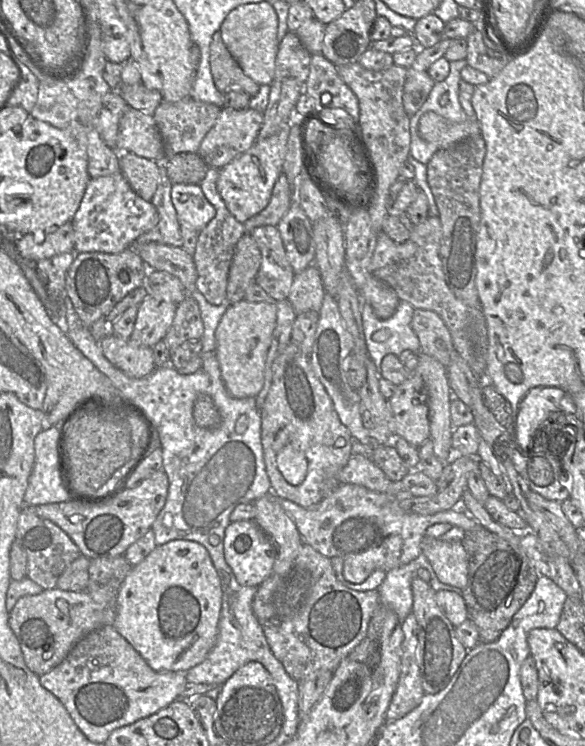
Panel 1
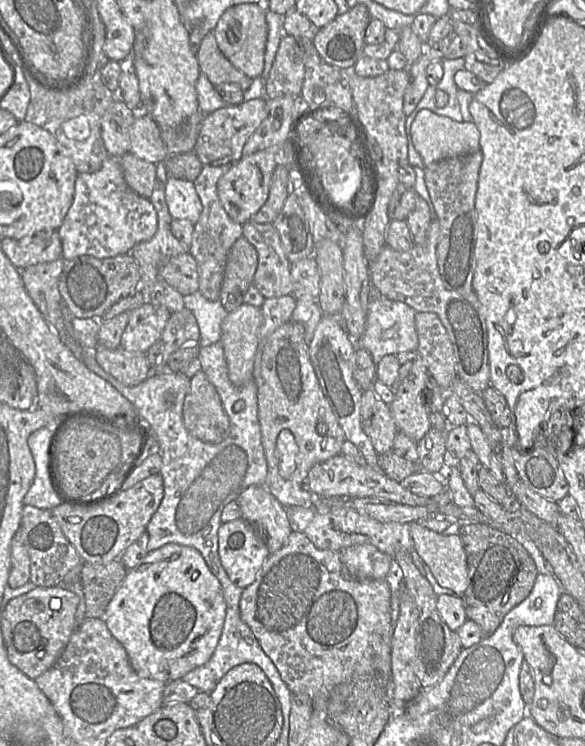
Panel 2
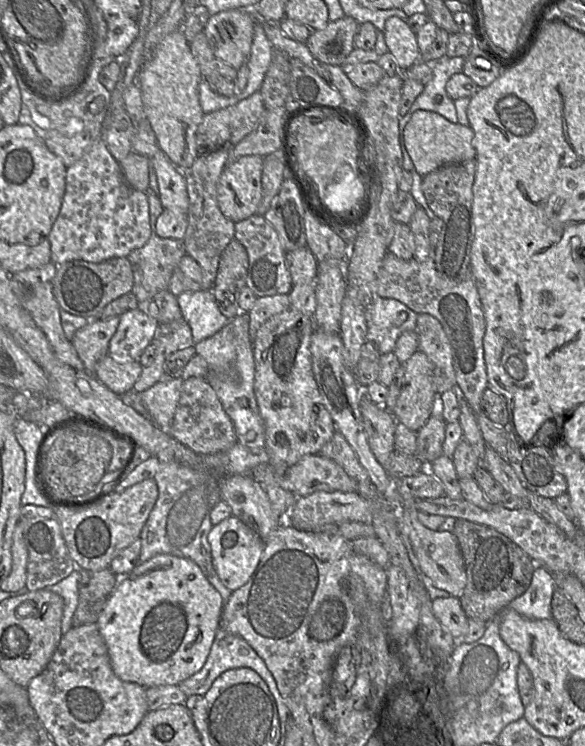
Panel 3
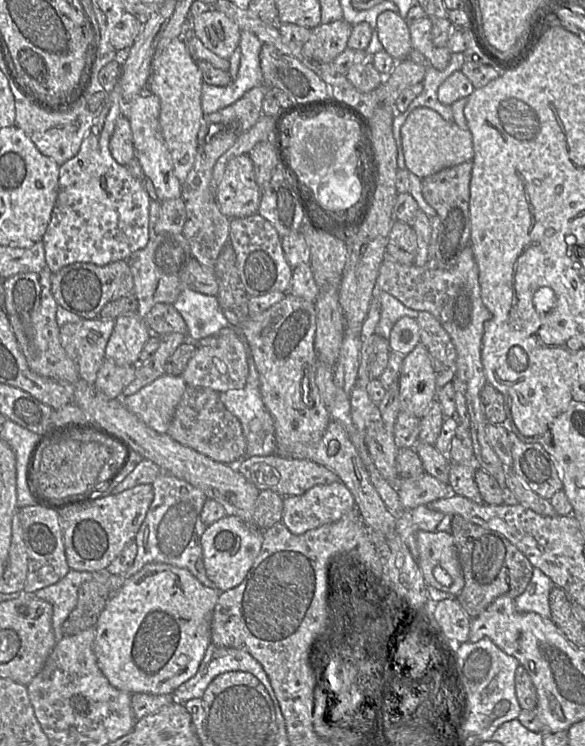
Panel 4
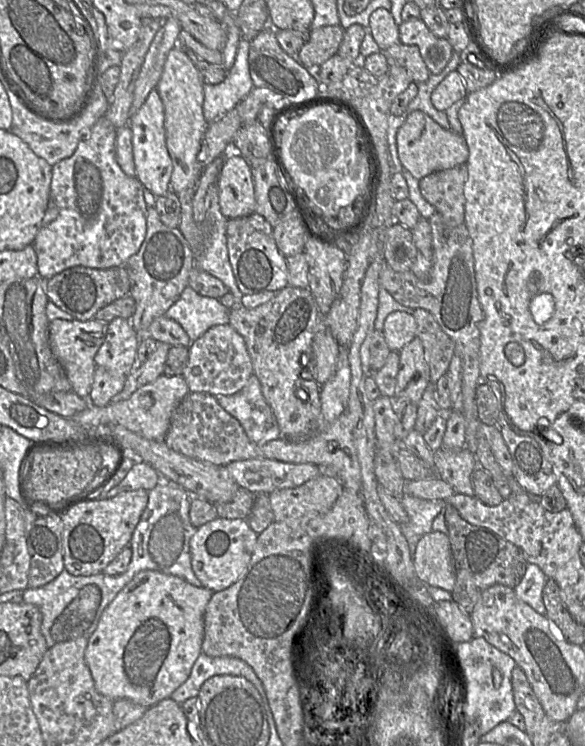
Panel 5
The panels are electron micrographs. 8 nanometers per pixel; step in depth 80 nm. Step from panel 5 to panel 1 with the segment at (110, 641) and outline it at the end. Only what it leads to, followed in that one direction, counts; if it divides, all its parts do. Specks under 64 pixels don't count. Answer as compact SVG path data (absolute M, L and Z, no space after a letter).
M172 540L156 548L139 564L133 566L123 581L116 596L116 617L112 626L132 647L144 658L147 664L156 672L188 671L201 663L213 648L218 634L218 624L222 609L222 590L220 578L204 546L189 540Z

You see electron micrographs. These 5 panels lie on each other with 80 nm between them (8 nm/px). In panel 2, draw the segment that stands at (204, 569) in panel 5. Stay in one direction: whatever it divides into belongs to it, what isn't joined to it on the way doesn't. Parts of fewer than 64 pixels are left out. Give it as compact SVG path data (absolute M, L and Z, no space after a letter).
M242 518L221 524L218 553L230 580L240 588L253 583L270 554L258 530Z

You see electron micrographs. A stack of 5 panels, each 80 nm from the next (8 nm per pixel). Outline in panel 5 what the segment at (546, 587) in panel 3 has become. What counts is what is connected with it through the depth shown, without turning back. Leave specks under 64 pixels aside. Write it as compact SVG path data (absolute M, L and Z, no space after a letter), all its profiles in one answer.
M528 563L523 578L513 589L519 600L528 604L541 615L546 614L542 591L547 580L547 576L537 565Z

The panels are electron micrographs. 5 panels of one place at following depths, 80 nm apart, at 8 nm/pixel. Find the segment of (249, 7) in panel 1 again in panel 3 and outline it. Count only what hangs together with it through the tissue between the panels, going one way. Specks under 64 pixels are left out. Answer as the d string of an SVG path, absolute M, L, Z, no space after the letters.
M229 9L209 17L203 33L215 56L238 70L246 64L257 22L246 9Z

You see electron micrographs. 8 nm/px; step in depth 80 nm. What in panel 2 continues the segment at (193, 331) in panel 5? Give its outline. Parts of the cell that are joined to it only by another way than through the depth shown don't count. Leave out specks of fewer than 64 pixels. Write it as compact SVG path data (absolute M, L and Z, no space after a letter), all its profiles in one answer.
M198 290L183 297L184 307L190 310L197 320L200 330L198 344L209 346L220 341L221 324L227 311L219 301L206 299Z

